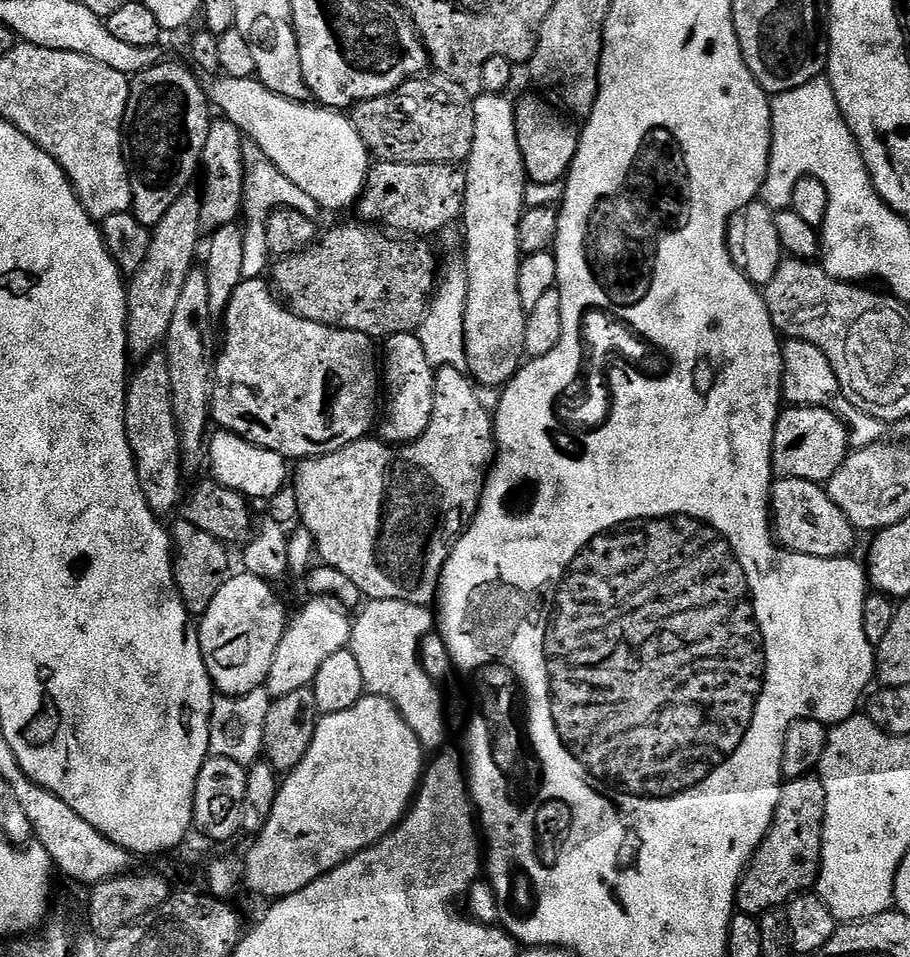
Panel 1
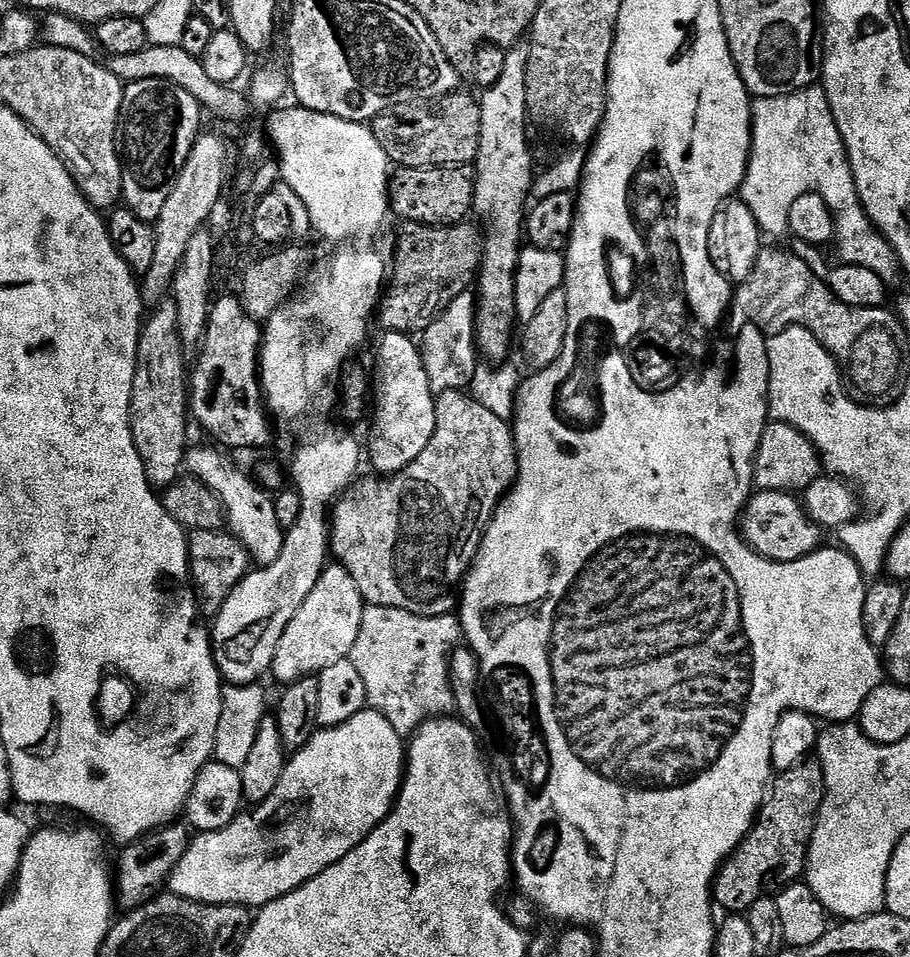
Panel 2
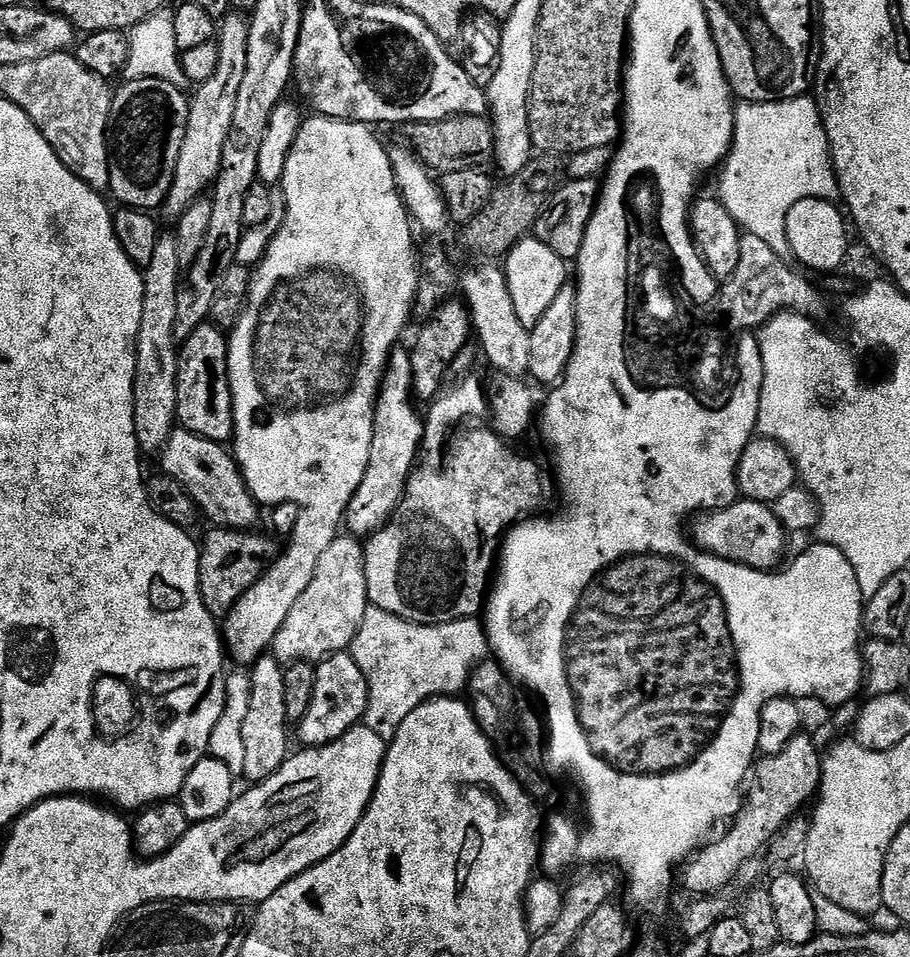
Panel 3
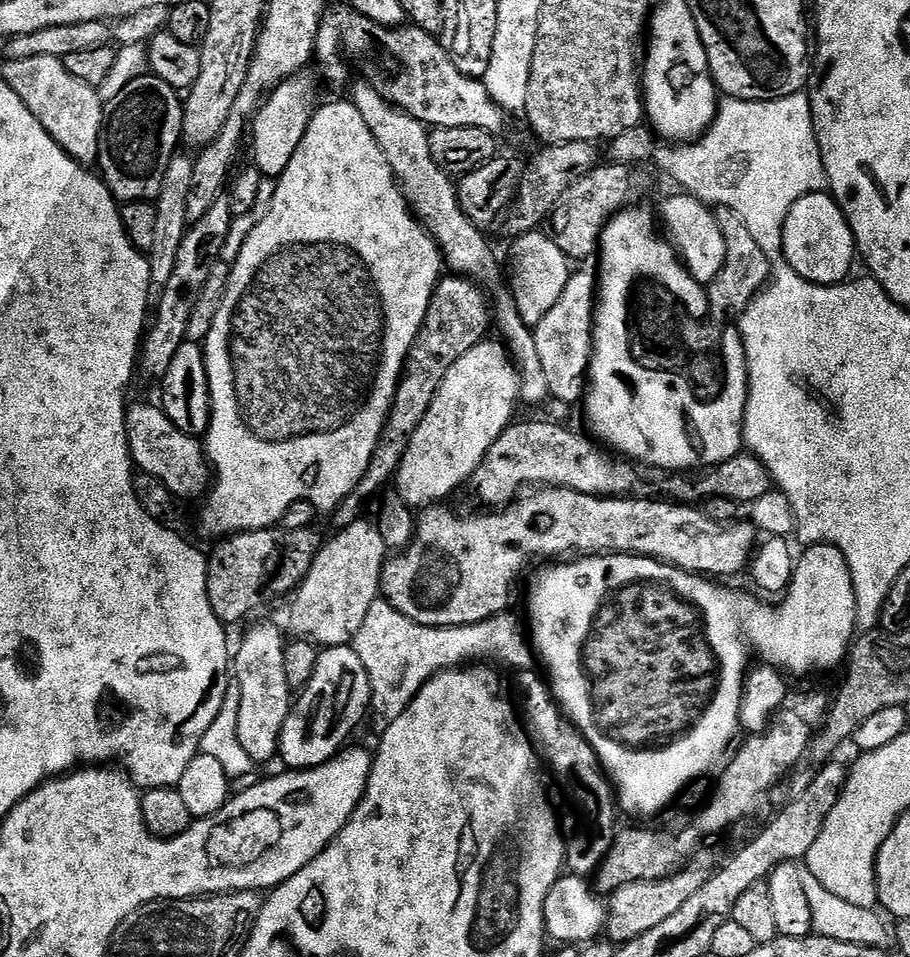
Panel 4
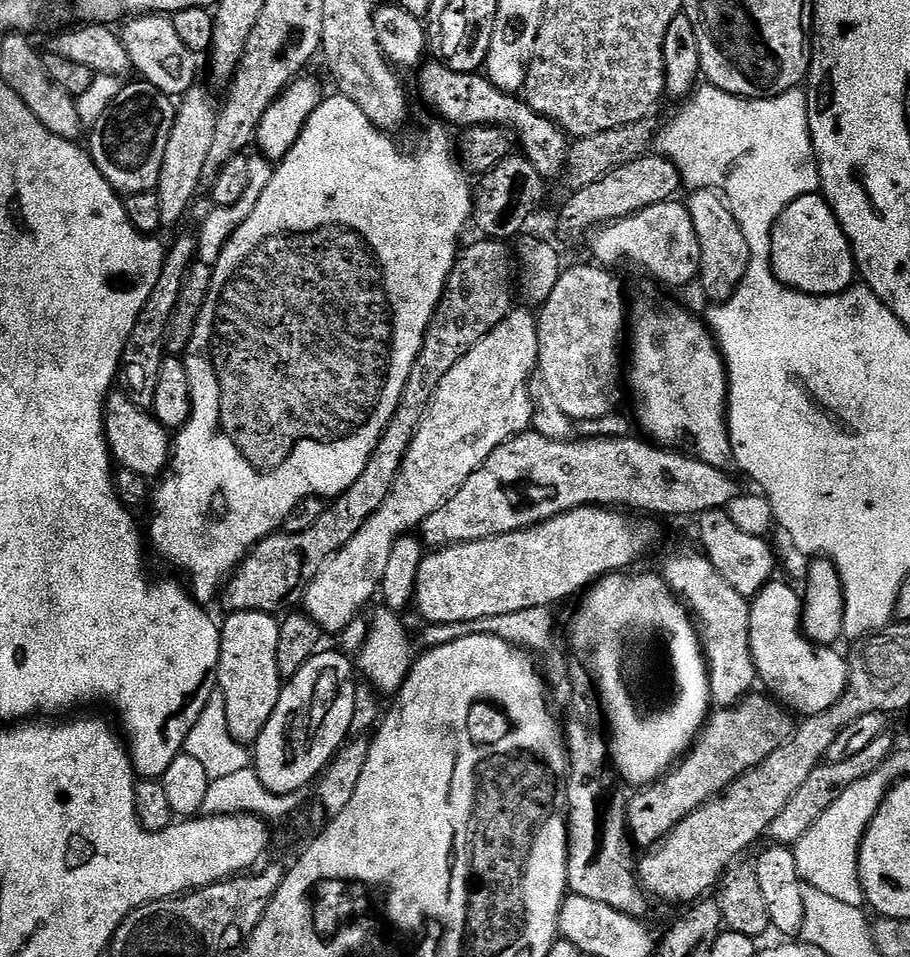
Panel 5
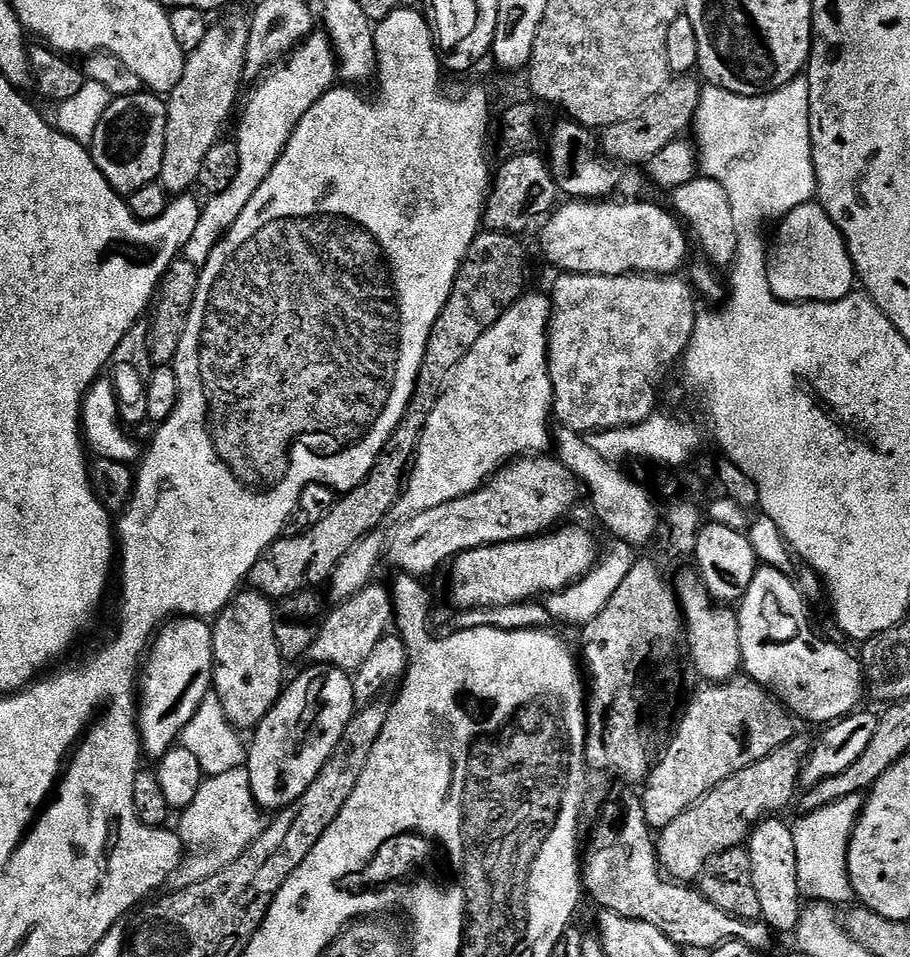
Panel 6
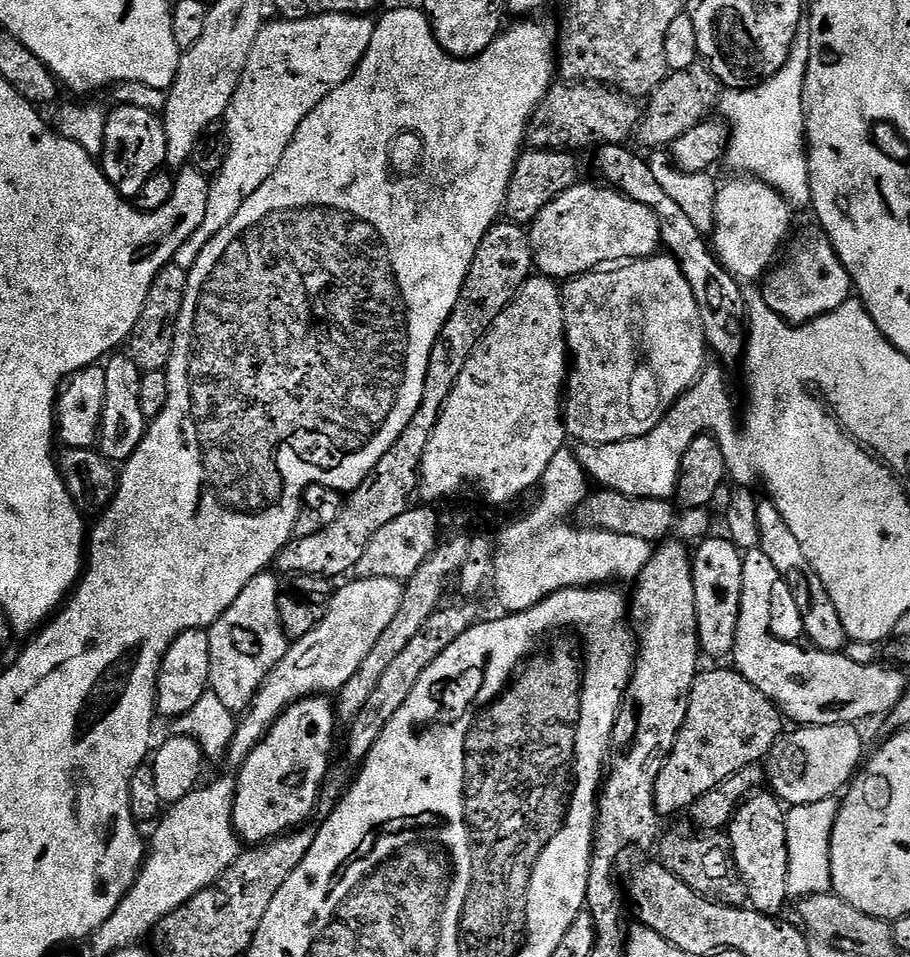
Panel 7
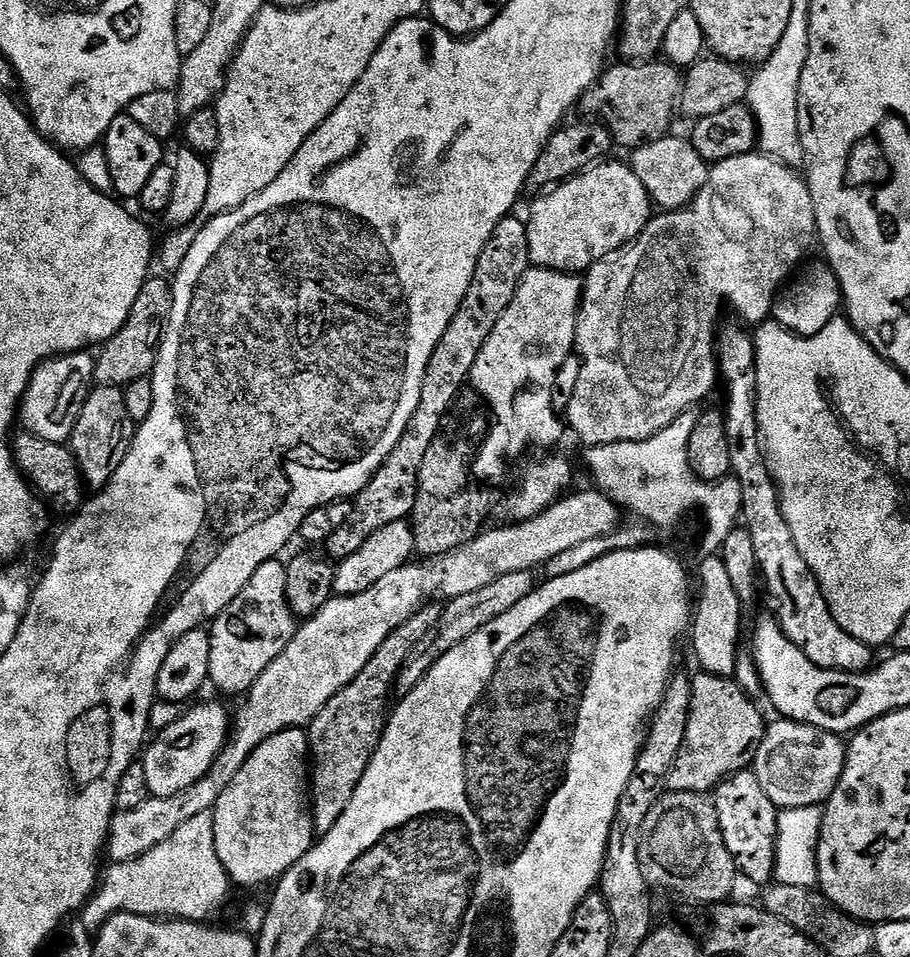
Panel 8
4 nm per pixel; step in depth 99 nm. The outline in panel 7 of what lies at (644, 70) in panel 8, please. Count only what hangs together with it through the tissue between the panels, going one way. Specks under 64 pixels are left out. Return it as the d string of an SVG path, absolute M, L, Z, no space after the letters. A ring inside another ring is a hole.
M576 82L571 86L564 86L568 88L559 88L559 86L553 86L548 89L548 93L544 95L543 102L536 107L534 114L532 115L532 120L528 123L528 130L526 133L526 144L529 149L535 150L537 152L560 152L565 150L564 148L588 148L593 144L593 146L599 146L601 144L622 144L627 145L629 143L628 139L633 139L634 133L639 129L640 117L642 115L642 108L640 108L635 99L631 96L624 95L623 92L617 92L615 88L611 86L605 86L599 82Z

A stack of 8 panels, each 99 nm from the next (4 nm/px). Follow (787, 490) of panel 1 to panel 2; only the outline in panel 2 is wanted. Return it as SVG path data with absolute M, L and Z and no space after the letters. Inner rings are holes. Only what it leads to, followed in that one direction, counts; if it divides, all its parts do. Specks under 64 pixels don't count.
M753 491L748 497L742 517L742 535L745 542L757 552L774 562L794 562L806 558L810 553L821 547L820 525L808 516L803 503L790 492Z

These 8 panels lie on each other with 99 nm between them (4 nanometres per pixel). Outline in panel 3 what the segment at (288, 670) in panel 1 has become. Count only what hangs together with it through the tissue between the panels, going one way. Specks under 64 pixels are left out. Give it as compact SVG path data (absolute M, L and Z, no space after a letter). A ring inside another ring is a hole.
M341 534L334 542L330 542L326 554L322 554L318 562L318 570L314 570L314 578L310 578L310 586L302 590L298 602L294 602L290 614L286 614L282 630L274 634L271 655L281 666L303 660L327 660L351 645L369 606L361 541L351 534Z

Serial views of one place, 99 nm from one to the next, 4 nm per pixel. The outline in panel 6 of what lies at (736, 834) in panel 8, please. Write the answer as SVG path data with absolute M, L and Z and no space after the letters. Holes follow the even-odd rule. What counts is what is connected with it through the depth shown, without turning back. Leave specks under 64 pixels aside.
M780 818L761 820L746 841L746 851L750 858L750 874L754 874L754 891L758 893L758 902L762 905L760 920L767 924L773 933L795 933L802 907L795 831L789 825L787 828Z

